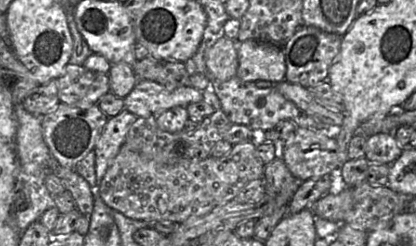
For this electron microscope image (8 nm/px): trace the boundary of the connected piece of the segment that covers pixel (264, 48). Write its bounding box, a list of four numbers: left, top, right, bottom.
[236,40,286,82]

